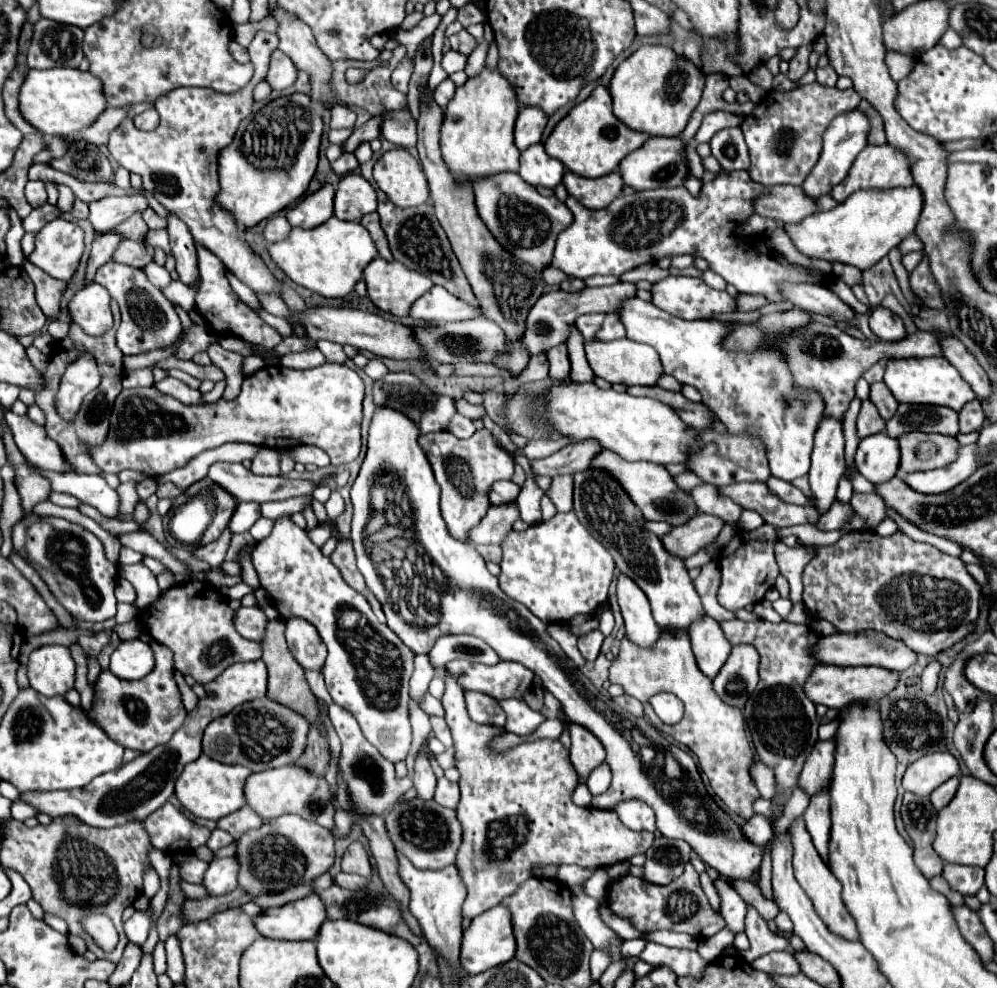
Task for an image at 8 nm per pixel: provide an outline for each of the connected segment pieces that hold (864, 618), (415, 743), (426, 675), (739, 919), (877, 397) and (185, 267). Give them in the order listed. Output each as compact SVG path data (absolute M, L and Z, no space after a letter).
M867 529L843 535L831 547L819 547L815 559L803 571L803 585L803 603L807 611L815 613L819 619L829 621L837 631L881 631L891 639L903 641L909 649L921 655L937 655L939 651L949 649L953 643L967 637L975 627L981 607L979 585L967 573L961 559L951 557L929 543L913 541L901 531L891 537L881 537L879 543L879 535Z
M410 699L409 701L410 722L412 725L412 745L406 758L406 765L408 772L413 772L414 761L417 753L421 750L421 746L426 739L428 739L432 731L429 716L417 705L417 703Z
M415 655L415 671L413 671L411 681L409 681L409 685L411 685L409 693L415 701L421 699L421 695L427 691L433 677L435 677L435 669L429 663L429 657L427 655Z
M717 879L715 881L715 887L719 891L719 897L721 897L721 915L725 919L725 927L737 935L741 931L745 931L745 915L747 915L747 903L739 897L739 893L729 887L725 881Z
M873 383L869 399L875 403L879 415L883 415L885 421L891 419L891 415L897 411L897 405L899 405L897 399L893 397L893 393L889 391L889 387L885 383Z
M171 215L167 223L169 223L167 231L169 231L169 241L171 241L171 251L177 261L175 269L179 273L179 281L183 281L189 287L197 287L199 285L199 267L197 267L195 241L191 239L187 225L181 219L175 219L175 215Z

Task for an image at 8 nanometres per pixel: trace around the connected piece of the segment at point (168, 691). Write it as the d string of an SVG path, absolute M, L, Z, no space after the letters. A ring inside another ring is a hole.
M151 641L151 649L155 653L157 665L151 675L139 681L117 679L111 671L103 669L93 685L93 705L87 711L91 723L101 727L109 739L123 745L125 749L135 749L143 753L167 743L167 739L171 739L171 735L181 727L187 715L187 711L179 703L179 691L173 679L173 653L157 641Z

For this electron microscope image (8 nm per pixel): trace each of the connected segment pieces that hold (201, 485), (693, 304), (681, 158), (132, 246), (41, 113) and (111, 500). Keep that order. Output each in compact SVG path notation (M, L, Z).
M203 479L203 481L195 483L193 487L189 487L185 497L201 497L213 515L213 521L207 527L207 531L203 533L199 545L207 545L207 543L219 539L221 533L227 529L227 523L237 507L237 501L231 495L227 495L227 491L223 491L219 485L211 483L209 479Z
M667 277L651 287L651 303L659 309L679 317L679 319L709 319L715 313L729 313L735 311L735 299L727 291L717 291L707 287L699 277Z
M651 137L639 151L627 155L619 167L625 185L633 189L659 189L659 187L679 187L685 183L689 173L689 159L685 153L687 143L681 137Z
M145 239L143 241L121 241L111 261L143 269L149 261L153 261L153 247Z
M71 67L45 71L29 69L19 91L19 111L23 119L43 135L71 137L83 127L91 125L105 107L107 105L103 99L103 89L99 87L99 79Z
M31 465L31 471L43 475L49 483L51 483L51 489L57 491L57 493L67 493L67 495L73 495L77 497L81 503L87 503L87 505L93 505L101 515L105 517L117 517L117 507L119 507L119 497L115 493L115 489L111 489L107 485L107 481L101 477L101 475L79 475L79 473L57 473L57 471L45 471L41 467L35 467Z

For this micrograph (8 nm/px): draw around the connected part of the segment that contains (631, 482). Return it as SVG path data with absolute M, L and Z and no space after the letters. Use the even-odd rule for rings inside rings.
M599 451L591 459L593 469L601 469L607 475L611 475L623 491L629 495L629 499L641 509L643 517L649 521L665 521L669 525L683 525L687 519L697 515L697 507L687 491L681 491L669 471L663 465L657 463L627 463L625 459L619 459L619 455L611 455L611 451Z

